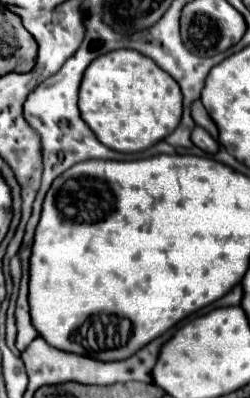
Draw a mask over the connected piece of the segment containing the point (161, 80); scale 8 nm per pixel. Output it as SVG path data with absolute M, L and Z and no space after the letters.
M117 49L97 57L83 73L79 111L97 139L119 153L145 151L163 141L179 125L183 97L177 81L153 59L133 49Z

